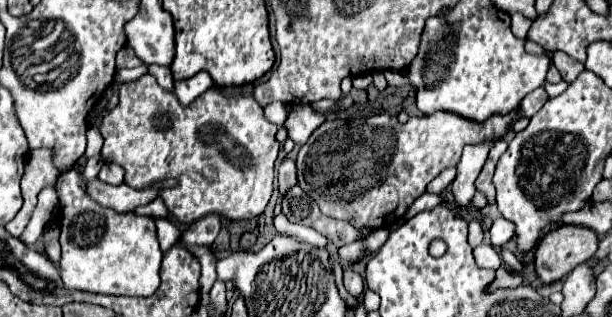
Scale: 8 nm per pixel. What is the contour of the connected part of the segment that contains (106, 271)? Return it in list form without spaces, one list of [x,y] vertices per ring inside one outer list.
[[[71,169],[57,183],[61,207],[61,279],[67,289],[79,289],[103,295],[141,295],[149,297],[159,287],[159,265],[163,253],[157,243],[157,231],[151,217],[119,215],[87,199],[79,186],[81,174]]]

